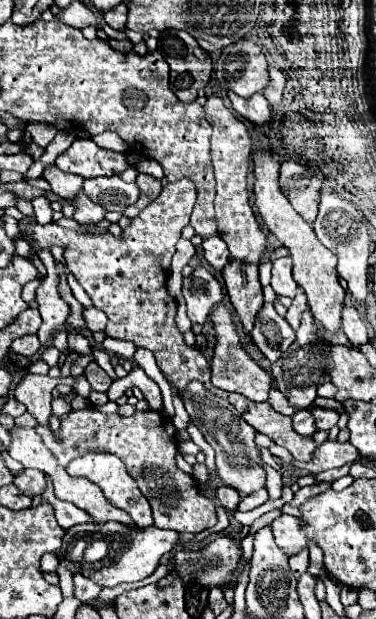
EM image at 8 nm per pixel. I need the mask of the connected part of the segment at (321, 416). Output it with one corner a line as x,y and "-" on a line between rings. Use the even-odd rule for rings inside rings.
310,406
310,408
306,408
306,410
312,412
312,416
314,416
314,420
316,420
316,430
326,430
326,432
328,432
332,426
336,426
338,416
340,416
336,410
330,410
330,408

